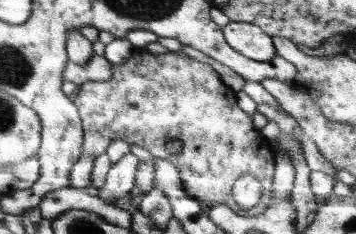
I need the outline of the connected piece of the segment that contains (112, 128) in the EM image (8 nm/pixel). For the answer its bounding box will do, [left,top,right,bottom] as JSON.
[73,46,274,217]

